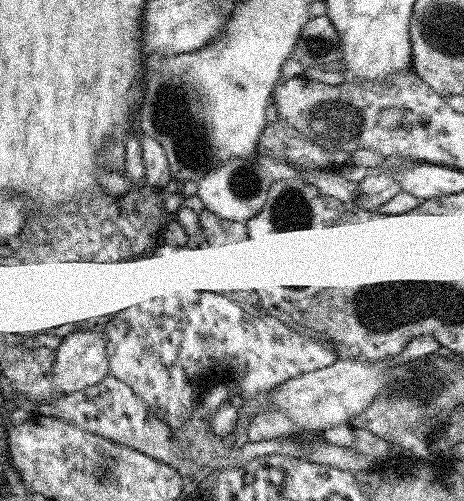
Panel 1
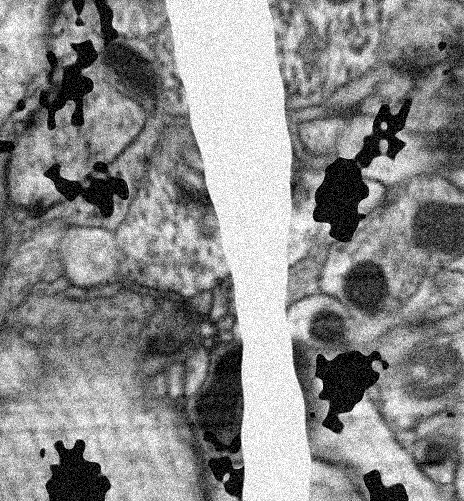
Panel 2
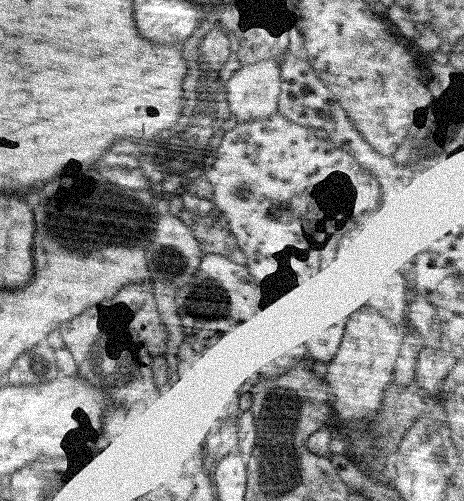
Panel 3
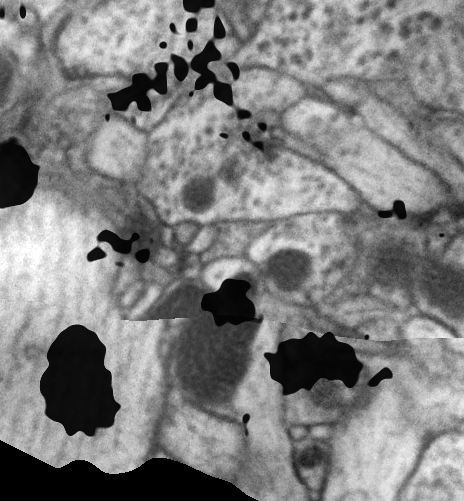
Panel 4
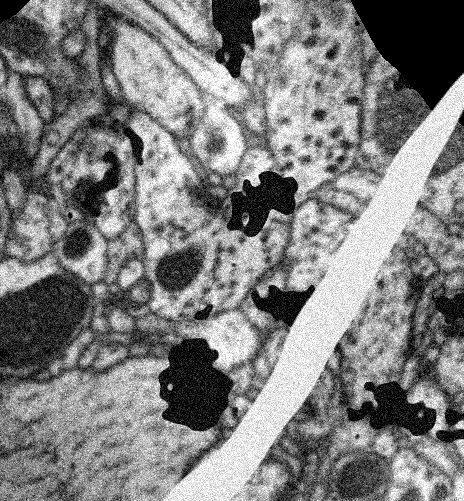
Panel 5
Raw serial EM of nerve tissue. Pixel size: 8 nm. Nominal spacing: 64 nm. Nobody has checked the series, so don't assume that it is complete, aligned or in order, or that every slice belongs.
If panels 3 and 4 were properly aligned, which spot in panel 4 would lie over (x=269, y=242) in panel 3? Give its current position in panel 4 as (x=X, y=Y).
(x=258, y=193)

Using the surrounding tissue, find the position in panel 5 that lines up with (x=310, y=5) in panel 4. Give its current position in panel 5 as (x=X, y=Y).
(x=341, y=129)

